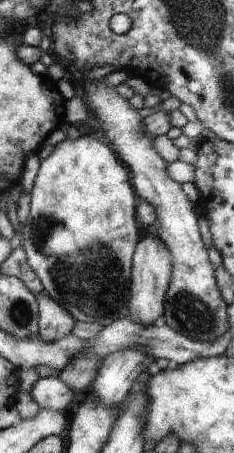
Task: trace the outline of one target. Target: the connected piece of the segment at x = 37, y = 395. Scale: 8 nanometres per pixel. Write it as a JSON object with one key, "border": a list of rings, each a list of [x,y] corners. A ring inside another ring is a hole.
{"border":[[[49,376],[39,378],[33,387],[29,388],[33,401],[43,409],[57,410],[67,414],[67,407],[77,394],[68,385],[65,385],[61,378]]]}

